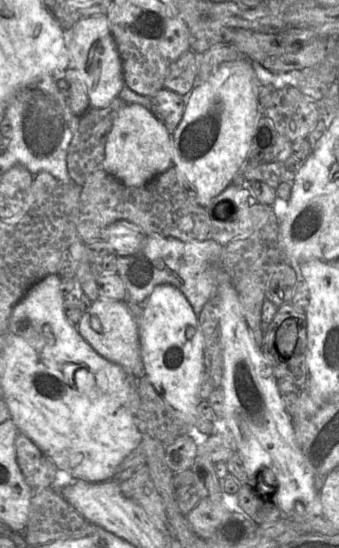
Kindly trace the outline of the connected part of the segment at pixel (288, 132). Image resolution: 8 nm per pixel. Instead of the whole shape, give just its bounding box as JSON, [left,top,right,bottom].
[259,86,320,142]

